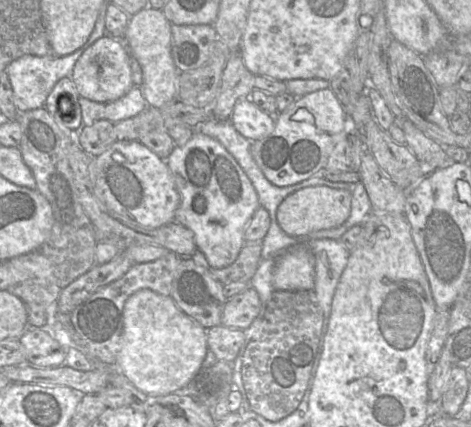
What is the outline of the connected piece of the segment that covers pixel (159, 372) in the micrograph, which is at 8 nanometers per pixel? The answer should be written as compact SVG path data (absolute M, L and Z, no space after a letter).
M139 290L124 305L123 345L116 367L143 393L151 396L174 393L198 375L208 351L206 332L170 296Z

